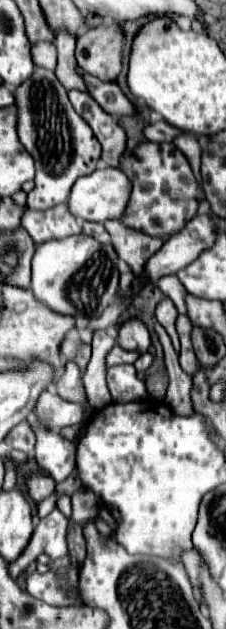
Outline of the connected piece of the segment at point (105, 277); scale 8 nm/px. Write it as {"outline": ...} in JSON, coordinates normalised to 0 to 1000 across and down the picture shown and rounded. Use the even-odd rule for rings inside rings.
{"outline":[[[381,372],[212,382],[159,391],[159,404],[142,410],[142,464],[150,471],[230,490],[257,499],[301,502],[381,502],[434,506],[460,490],[478,490],[522,464],[522,404],[496,388],[460,388],[460,413],[451,413],[451,388]],[[389,404],[389,413],[381,413]]]}

